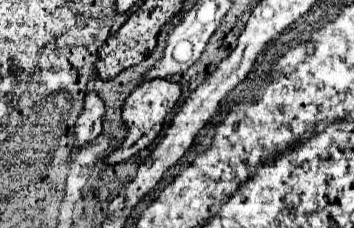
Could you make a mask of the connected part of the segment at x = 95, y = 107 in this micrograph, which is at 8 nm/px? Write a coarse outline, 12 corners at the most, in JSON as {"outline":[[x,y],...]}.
{"outline":[[87,84],[85,110],[75,122],[75,146],[87,146],[101,134],[105,100]]}

